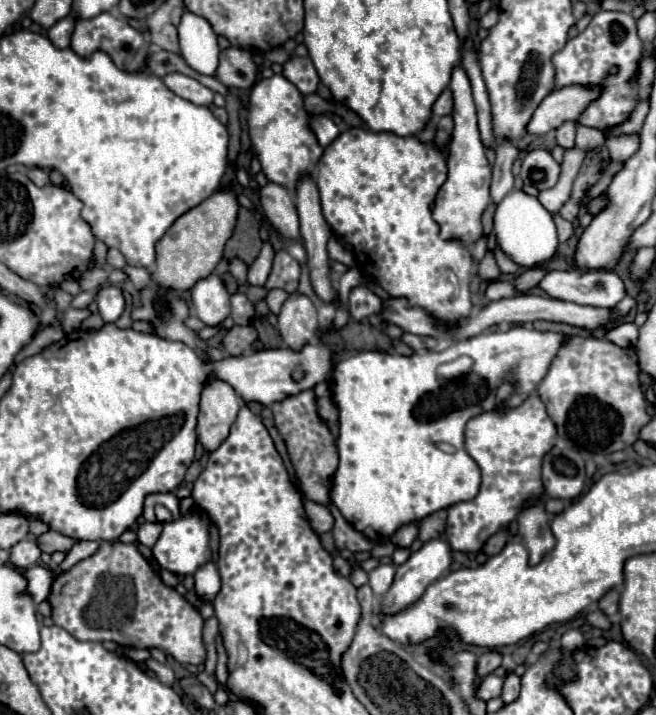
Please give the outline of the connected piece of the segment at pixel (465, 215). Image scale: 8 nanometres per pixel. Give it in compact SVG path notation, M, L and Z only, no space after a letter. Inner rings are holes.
M457 65L453 69L449 89L451 89L453 101L455 101L453 113L451 113L451 117L455 121L455 129L453 129L451 145L447 151L449 175L437 193L435 207L433 207L433 219L439 223L443 239L459 239L463 245L471 245L483 233L479 219L481 219L481 213L485 211L485 207L491 203L491 195L489 195L491 165L489 165L489 159L485 155L485 147L479 139L471 83L469 83L469 77L467 77L463 65Z

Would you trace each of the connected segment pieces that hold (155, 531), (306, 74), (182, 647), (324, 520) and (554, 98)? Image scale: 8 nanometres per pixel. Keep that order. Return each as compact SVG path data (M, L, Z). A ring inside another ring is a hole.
M143 523L143 525L137 529L137 541L143 543L145 547L153 547L155 541L159 539L161 529L163 529L161 523Z
M291 55L289 61L283 65L283 77L287 81L291 81L303 97L315 93L317 85L319 85L319 75L317 75L313 61L309 57Z
M103 541L99 551L83 561L79 561L75 567L65 571L55 579L55 585L49 595L49 603L53 609L53 621L55 625L67 629L75 639L81 641L115 641L119 645L129 647L159 647L165 653L173 655L179 663L187 665L201 665L205 663L207 651L201 637L201 625L203 619L185 597L181 597L175 589L167 587L161 577L153 571L153 567L147 563L147 559L137 551L133 543L111 543Z
M305 499L304 503L305 513L307 513L307 517L309 517L309 523L311 523L313 531L315 531L317 535L323 535L325 531L331 531L331 527L333 527L333 517L331 517L329 509L327 509L325 505L319 505L319 503L309 501L309 499Z
M563 87L547 95L535 109L531 121L527 123L529 135L545 135L551 129L561 127L565 121L575 121L585 107L599 97L599 87Z

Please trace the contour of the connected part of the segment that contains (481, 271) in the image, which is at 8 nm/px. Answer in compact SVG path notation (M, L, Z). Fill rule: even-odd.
M487 251L484 258L479 263L477 273L482 281L491 282L500 278L500 269L497 266L494 254Z

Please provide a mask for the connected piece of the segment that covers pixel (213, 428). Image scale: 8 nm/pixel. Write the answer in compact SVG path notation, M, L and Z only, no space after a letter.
M215 375L207 377L199 401L197 435L207 451L219 447L219 443L229 435L229 429L237 417L241 399L225 381Z

